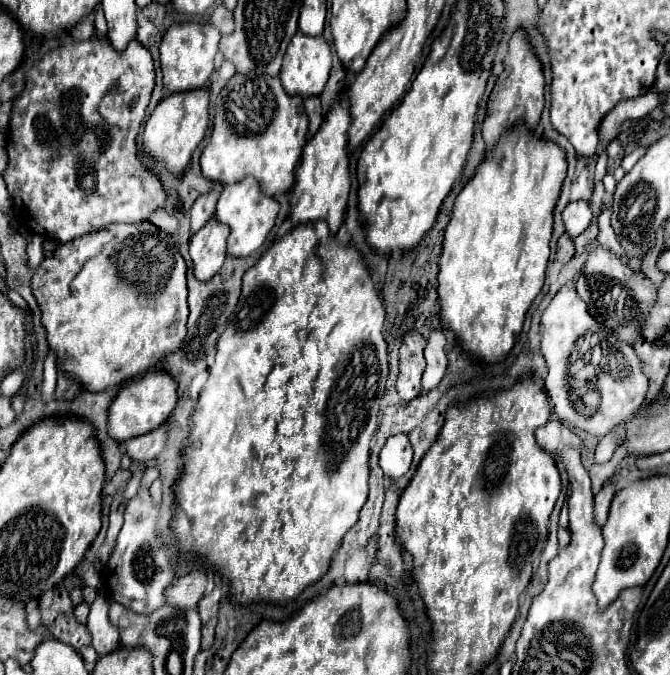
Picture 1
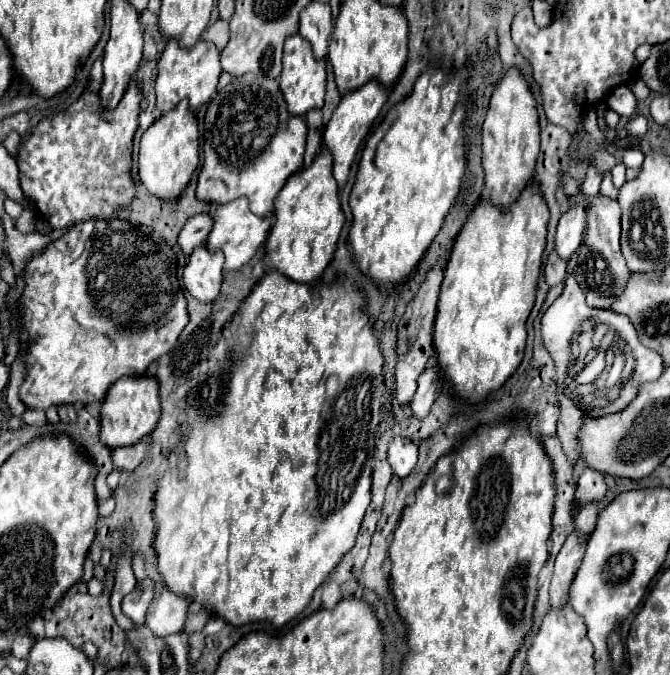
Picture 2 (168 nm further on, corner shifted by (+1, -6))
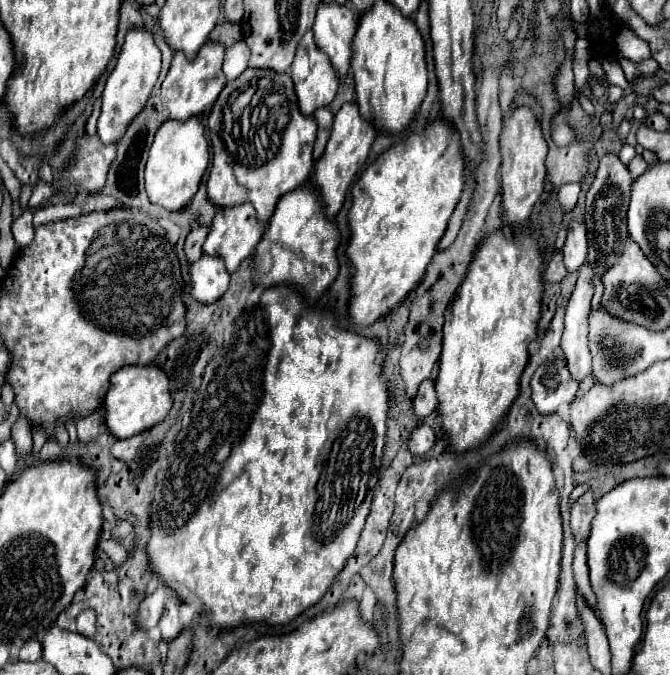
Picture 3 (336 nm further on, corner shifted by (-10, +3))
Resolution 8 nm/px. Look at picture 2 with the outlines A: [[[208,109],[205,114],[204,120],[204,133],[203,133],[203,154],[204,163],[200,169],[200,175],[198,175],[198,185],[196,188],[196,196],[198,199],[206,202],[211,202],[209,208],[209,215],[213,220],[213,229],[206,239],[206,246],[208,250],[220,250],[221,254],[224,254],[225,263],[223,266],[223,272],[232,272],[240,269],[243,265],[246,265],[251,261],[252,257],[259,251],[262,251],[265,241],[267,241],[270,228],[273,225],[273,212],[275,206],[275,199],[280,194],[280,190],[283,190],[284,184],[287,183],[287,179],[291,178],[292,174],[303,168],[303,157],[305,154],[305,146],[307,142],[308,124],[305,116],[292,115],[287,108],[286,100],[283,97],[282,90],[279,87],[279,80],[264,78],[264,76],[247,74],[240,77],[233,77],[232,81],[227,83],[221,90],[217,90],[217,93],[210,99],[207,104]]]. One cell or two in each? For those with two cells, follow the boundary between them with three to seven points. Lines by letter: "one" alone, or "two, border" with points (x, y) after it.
A: two, border (211, 202), (223, 203), (236, 197), (245, 197), (253, 213), (261, 217), (271, 217)

